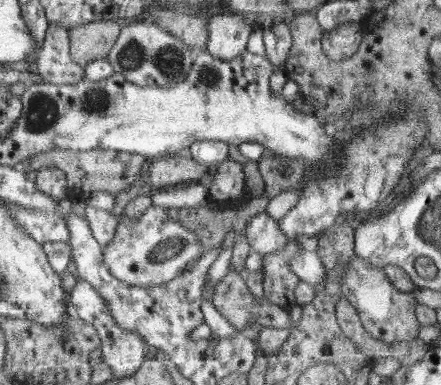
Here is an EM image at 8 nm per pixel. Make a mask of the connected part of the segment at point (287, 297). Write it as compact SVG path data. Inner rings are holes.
M294 238L288 242L286 249L264 257L264 297L280 305L284 311L290 312L298 305L295 292L302 280L290 269L290 260L302 251L302 245Z

